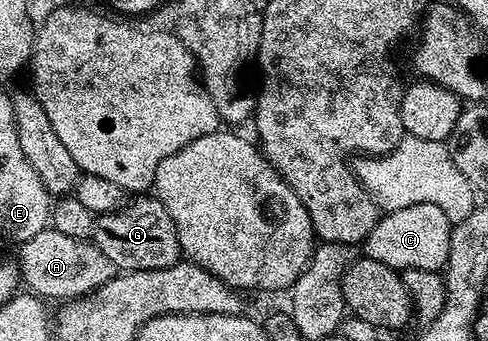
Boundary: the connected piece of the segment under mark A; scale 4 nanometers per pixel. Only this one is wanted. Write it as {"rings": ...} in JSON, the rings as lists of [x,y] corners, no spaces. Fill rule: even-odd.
{"rings":[[[53,229],[36,233],[36,237],[21,244],[17,251],[16,262],[21,282],[25,286],[27,283],[30,286],[27,288],[33,294],[46,301],[80,299],[83,295],[89,295],[100,285],[104,285],[116,274],[112,261],[108,261],[106,254],[93,241],[64,237],[64,233]]]}

